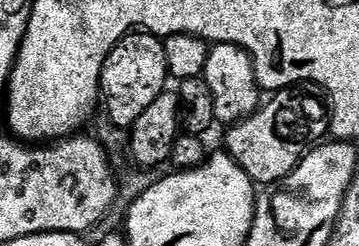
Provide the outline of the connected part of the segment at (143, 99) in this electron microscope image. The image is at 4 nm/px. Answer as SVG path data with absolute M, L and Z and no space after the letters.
M129 33L121 39L120 44L106 57L106 65L100 74L100 94L102 107L109 111L115 125L130 129L146 113L146 109L153 101L163 95L169 86L170 76L166 65L166 49L164 39L151 33Z

